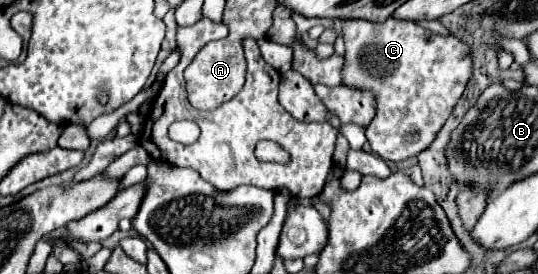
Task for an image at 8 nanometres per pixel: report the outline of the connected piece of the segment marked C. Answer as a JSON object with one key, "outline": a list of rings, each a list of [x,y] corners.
{"outline":[[[389,17],[383,23],[371,23],[367,19],[341,19],[341,25],[347,47],[343,83],[369,89],[377,97],[377,113],[367,127],[371,149],[385,161],[403,161],[419,155],[433,143],[471,79],[471,55],[467,55],[467,45],[453,35],[437,35],[423,29],[415,21],[399,21],[395,17]]]}

